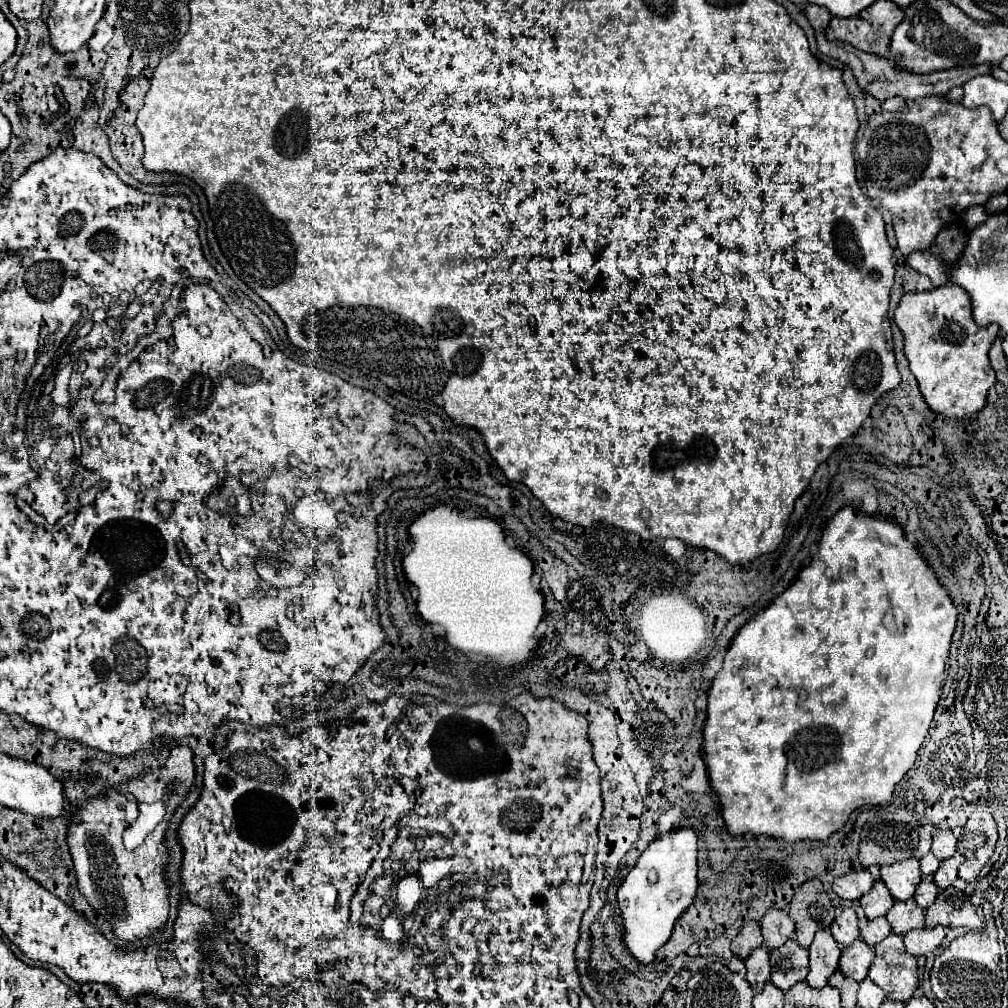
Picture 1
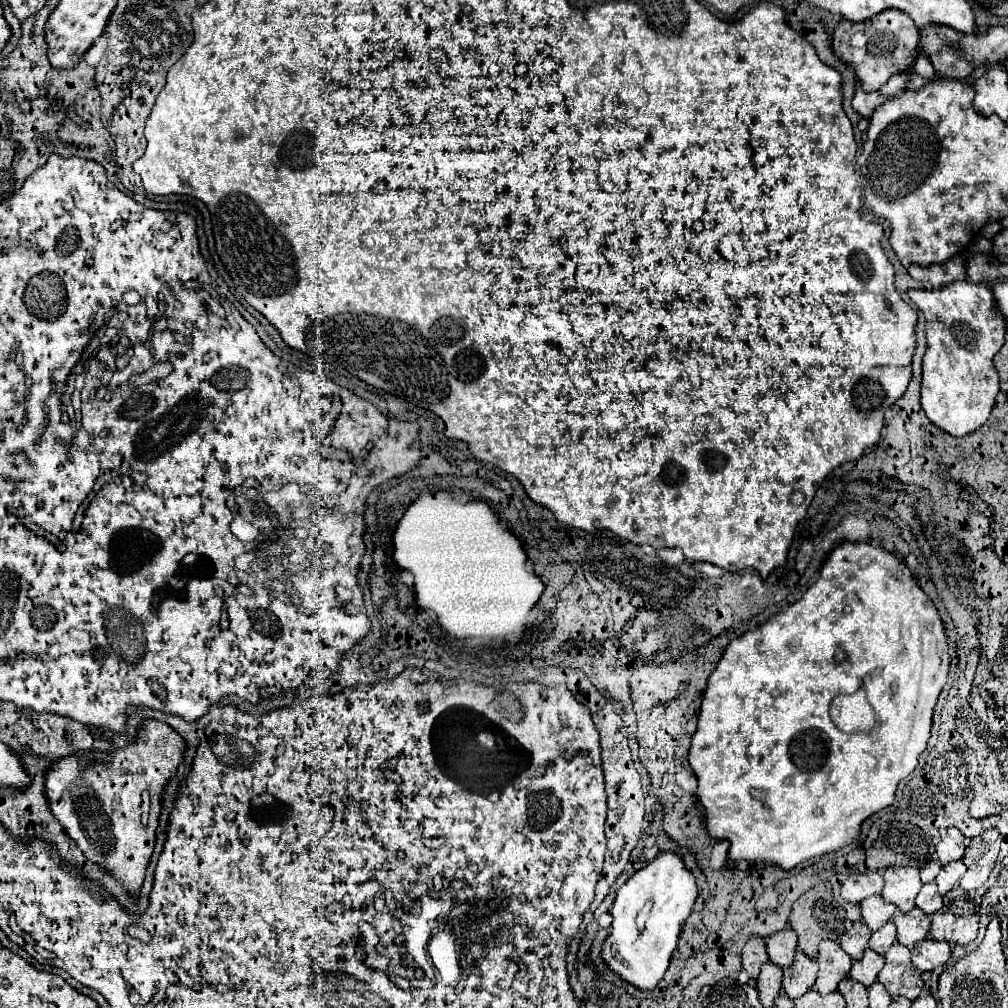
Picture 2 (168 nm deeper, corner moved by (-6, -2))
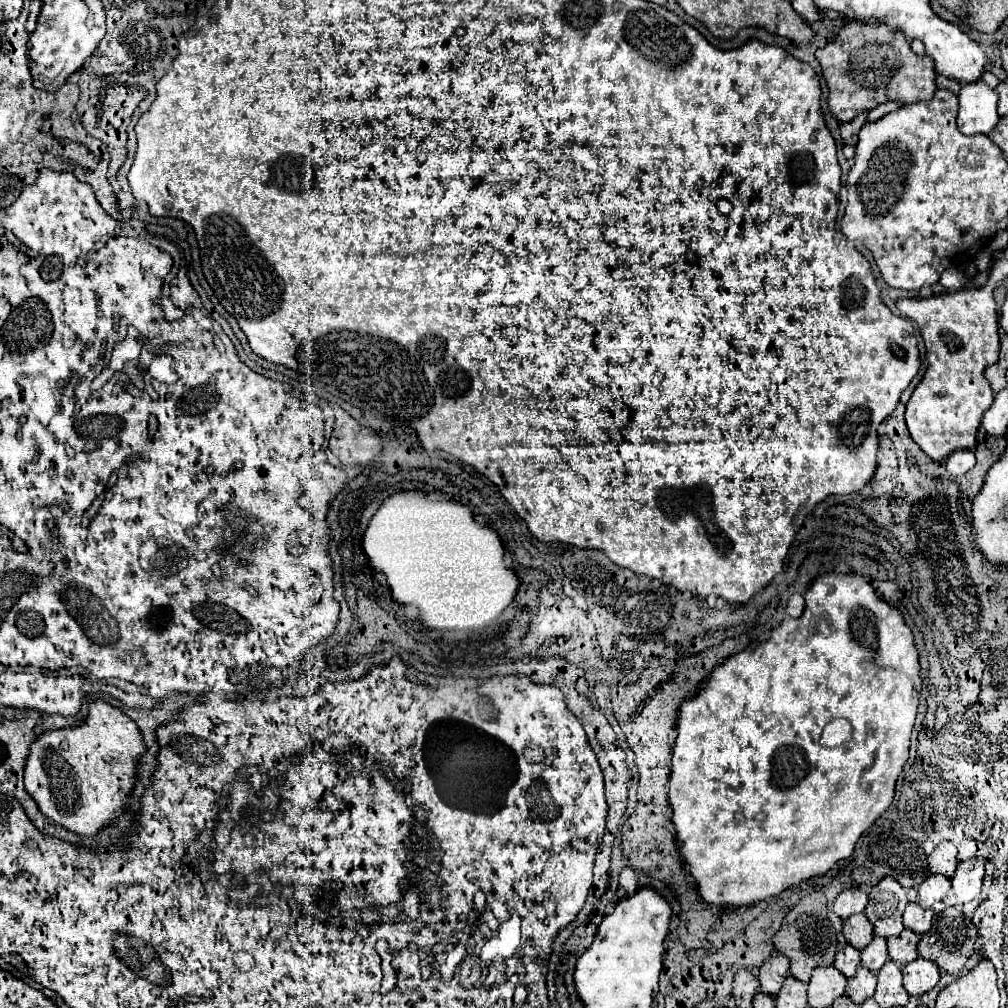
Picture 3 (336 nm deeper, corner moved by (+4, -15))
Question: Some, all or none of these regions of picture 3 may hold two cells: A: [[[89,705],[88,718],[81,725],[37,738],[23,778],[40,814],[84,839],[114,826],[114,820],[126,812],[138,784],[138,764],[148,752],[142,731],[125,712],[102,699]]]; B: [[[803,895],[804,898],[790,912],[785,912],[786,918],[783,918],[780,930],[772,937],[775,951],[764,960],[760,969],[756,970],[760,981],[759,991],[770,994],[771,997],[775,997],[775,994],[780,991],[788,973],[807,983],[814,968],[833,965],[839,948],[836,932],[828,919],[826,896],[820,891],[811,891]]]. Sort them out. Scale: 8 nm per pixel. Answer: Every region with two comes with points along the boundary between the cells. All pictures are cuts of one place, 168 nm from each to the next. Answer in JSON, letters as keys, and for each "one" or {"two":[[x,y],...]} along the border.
{"A":"one","B":{"two":[[775,951],[780,951],[788,958],[789,972]]}}

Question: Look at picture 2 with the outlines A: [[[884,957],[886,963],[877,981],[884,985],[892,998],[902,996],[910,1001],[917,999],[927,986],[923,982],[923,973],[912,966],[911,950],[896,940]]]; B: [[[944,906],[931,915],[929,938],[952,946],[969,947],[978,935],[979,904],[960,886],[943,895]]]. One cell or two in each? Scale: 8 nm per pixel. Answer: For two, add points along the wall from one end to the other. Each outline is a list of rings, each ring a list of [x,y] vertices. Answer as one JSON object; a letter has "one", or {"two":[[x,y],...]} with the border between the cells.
{"A":"one","B":"one"}

